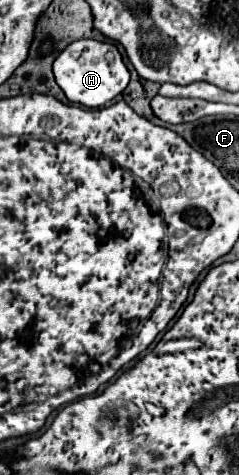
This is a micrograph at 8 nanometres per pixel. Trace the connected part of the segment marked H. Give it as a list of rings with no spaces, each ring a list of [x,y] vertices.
[[[81,40],[67,46],[53,64],[55,80],[59,88],[65,92],[69,102],[83,104],[87,108],[101,108],[115,96],[119,96],[129,84],[129,70],[121,60],[121,54],[115,44],[97,42],[97,40]]]

